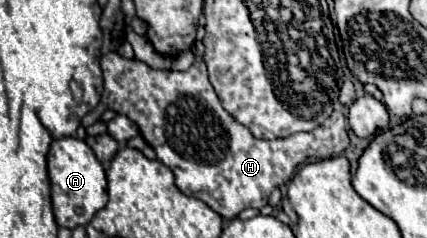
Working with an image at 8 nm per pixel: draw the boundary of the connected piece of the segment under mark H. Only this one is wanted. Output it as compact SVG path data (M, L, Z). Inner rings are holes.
M117 52L101 58L105 90L101 108L115 110L131 118L145 142L155 150L157 160L175 174L177 188L193 198L203 200L225 220L237 218L245 208L263 208L273 188L287 184L299 164L307 158L339 156L349 146L343 112L335 110L313 132L293 134L279 140L257 140L235 122L221 106L203 60L195 60L187 72L153 70L139 60L127 60Z

